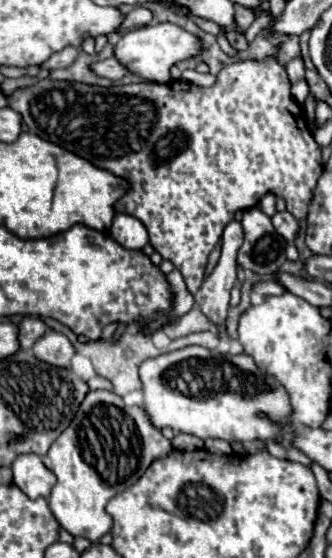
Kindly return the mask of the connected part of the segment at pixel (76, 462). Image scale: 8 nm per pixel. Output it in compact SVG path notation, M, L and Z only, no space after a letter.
M108 390L88 392L84 402L80 404L78 414L74 416L72 424L56 438L56 442L50 446L48 454L44 456L46 468L50 468L58 480L48 498L48 506L54 514L54 518L72 536L86 538L90 542L98 542L112 528L112 518L104 510L106 502L112 496L116 496L118 492L124 492L128 486L132 486L154 460L166 456L170 450L172 450L170 440L164 438L158 428L154 428L148 412L144 408L126 406L118 394L108 392Z

